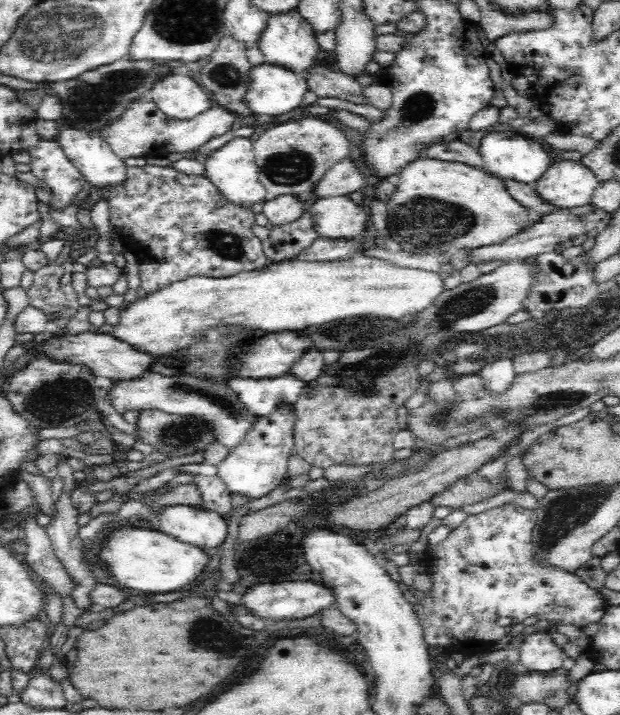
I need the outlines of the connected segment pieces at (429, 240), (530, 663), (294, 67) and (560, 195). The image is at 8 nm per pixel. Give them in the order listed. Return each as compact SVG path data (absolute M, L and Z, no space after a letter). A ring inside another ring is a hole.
M422 156L408 163L398 175L397 191L387 205L394 246L406 251L453 252L464 248L474 250L502 244L537 223L537 216L533 216L529 208L511 195L507 181L486 168L465 162L442 162Z
M550 632L532 633L521 646L515 659L519 668L526 672L554 672L562 669L565 653L552 641Z
M299 14L296 16L272 16L257 47L264 54L266 64L282 67L306 76L309 74L309 70L318 64L316 62L318 62L321 47L316 38L317 35L310 24L303 20Z
M551 160L548 170L537 180L539 191L560 208L584 206L591 202L598 177L581 160Z

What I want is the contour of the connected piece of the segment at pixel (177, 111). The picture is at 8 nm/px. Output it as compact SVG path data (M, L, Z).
M186 71L159 80L149 92L156 107L174 121L189 121L215 106L210 94Z

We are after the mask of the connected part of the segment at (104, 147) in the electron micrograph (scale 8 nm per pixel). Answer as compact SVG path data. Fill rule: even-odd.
M60 123L61 133L56 136L56 143L61 144L69 158L69 161L84 175L87 184L96 186L96 188L111 188L123 185L127 177L127 166L124 159L120 158L111 148L110 145L102 139L100 134L80 133L72 131L68 127L63 127Z

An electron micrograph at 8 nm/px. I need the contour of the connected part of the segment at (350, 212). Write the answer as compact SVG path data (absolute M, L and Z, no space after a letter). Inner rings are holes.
M348 194L342 196L315 196L314 204L309 208L314 221L314 228L319 236L327 238L351 238L364 232L368 212L362 205L356 204Z

